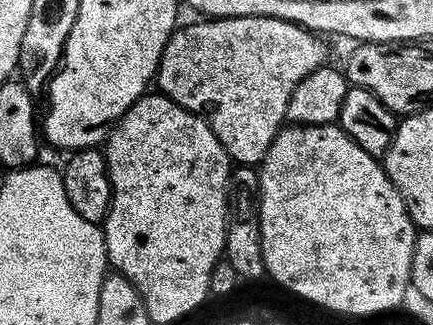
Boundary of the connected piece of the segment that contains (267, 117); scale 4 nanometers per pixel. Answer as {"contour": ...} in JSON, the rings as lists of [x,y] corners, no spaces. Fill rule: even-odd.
{"contour":[[[245,17],[244,19],[202,19],[197,22],[199,25],[190,25],[187,29],[182,27],[175,28],[174,33],[170,36],[170,41],[164,47],[162,58],[158,64],[156,74],[156,85],[163,97],[172,99],[180,107],[184,107],[189,113],[197,113],[205,115],[210,122],[210,130],[217,135],[220,143],[226,149],[226,153],[230,157],[231,162],[238,165],[249,165],[251,167],[261,166],[262,160],[266,158],[268,147],[272,147],[272,143],[276,139],[276,135],[287,124],[288,103],[292,99],[292,93],[296,91],[296,87],[310,73],[317,69],[323,68],[327,64],[326,61],[326,45],[321,36],[309,33],[306,29],[301,29],[299,25],[288,23],[284,19],[268,19],[267,17]]]}

